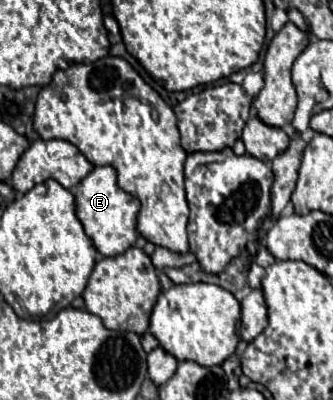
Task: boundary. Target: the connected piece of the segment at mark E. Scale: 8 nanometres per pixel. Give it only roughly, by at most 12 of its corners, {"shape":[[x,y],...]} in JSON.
{"shape":[[116,169],[76,185],[76,213],[104,257],[138,239],[140,201]]}

